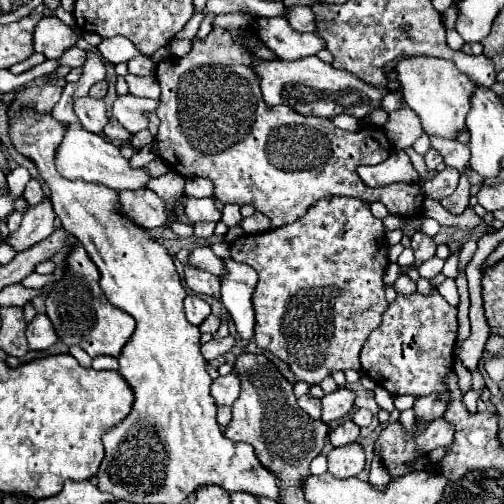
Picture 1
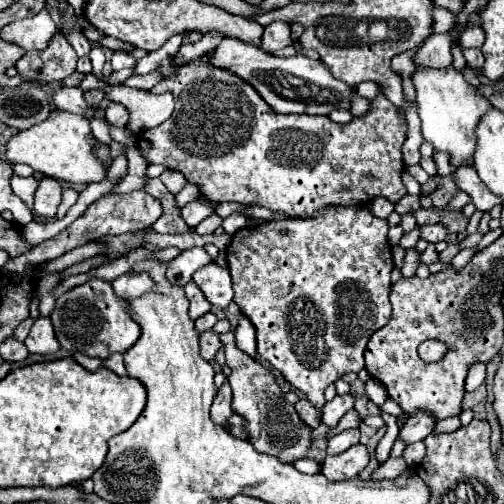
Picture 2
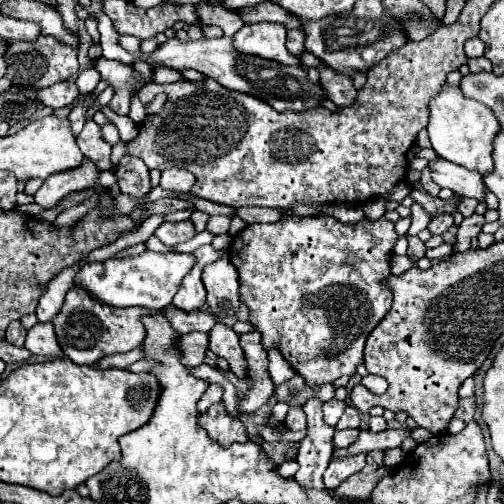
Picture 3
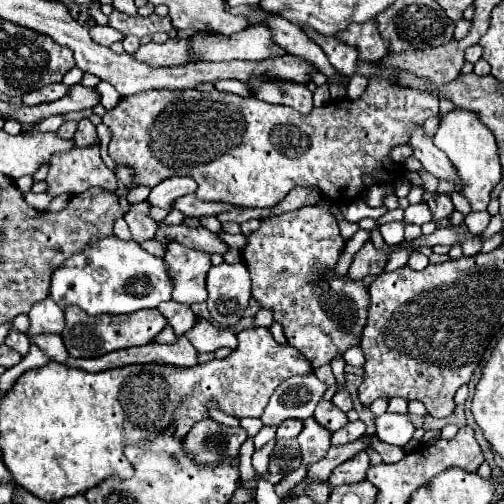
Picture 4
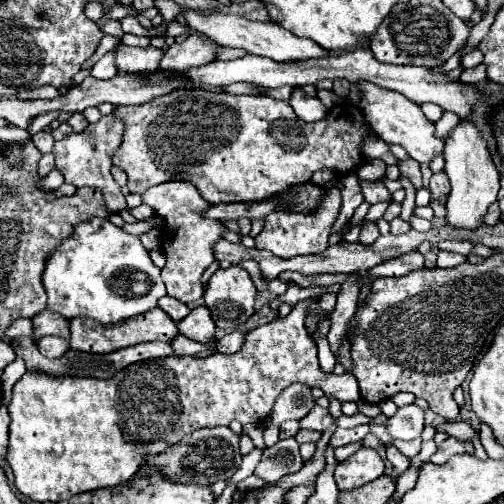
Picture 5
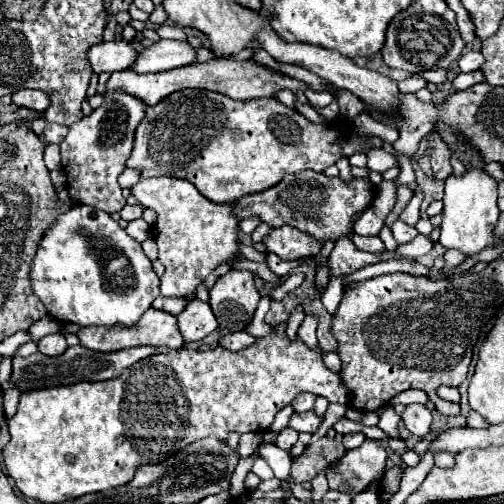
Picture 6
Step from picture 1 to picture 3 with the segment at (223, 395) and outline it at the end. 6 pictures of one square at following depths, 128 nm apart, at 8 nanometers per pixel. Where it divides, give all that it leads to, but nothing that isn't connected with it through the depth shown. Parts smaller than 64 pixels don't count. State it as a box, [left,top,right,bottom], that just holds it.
[198,402,248,448]

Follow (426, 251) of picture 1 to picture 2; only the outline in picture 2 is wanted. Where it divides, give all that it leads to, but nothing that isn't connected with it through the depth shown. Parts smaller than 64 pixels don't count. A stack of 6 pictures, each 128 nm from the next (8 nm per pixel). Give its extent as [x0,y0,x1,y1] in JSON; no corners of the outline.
[420,224,448,244]

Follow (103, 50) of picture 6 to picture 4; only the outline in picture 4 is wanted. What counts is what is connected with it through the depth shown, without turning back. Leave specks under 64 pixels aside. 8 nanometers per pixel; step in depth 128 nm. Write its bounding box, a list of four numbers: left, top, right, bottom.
[132,38,190,68]

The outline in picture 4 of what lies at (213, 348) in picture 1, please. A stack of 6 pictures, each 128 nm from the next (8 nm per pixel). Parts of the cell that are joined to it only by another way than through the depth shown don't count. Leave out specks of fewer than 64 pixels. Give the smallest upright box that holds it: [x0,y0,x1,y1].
[66,336,198,372]

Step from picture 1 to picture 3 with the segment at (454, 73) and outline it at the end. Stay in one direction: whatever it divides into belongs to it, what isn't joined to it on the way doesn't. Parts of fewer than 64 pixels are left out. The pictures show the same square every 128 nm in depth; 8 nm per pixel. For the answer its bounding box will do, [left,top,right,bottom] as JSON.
[428,84,500,178]

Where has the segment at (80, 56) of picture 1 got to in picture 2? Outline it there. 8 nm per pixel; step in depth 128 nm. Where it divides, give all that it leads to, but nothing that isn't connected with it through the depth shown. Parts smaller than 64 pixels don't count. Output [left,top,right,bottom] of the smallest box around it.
[16,32,78,84]

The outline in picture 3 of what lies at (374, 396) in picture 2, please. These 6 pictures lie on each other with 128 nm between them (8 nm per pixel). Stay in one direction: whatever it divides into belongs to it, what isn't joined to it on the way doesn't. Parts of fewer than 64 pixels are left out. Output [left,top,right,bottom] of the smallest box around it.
[361,374,388,394]

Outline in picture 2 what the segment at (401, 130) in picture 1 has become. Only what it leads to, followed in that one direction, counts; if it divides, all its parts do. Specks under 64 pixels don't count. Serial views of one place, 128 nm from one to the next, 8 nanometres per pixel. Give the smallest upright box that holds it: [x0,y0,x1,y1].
[391,42,424,100]

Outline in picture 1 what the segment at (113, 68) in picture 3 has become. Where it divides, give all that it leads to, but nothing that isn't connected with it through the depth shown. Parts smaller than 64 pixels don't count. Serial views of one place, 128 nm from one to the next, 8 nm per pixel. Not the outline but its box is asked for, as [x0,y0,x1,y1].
[104,120,132,140]

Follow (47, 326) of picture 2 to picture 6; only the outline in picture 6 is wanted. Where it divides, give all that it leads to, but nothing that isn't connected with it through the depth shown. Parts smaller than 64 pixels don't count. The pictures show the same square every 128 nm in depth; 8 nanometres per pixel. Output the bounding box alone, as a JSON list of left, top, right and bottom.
[38,334,68,356]

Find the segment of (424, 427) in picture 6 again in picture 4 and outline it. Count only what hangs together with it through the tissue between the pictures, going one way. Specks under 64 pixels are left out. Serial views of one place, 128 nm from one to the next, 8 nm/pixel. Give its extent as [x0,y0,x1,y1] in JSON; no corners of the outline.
[376,414,414,446]

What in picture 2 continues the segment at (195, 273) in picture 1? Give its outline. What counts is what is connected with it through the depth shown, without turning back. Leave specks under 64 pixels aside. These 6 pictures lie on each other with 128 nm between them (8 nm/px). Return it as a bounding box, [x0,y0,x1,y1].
[192,264,234,308]

